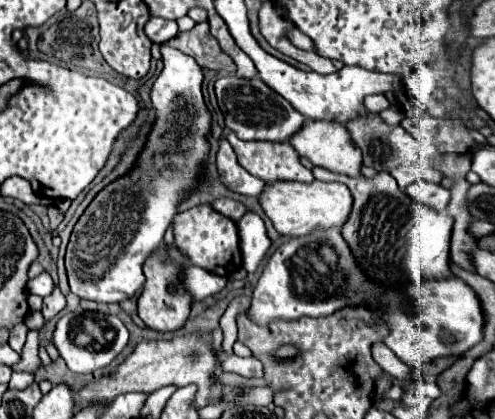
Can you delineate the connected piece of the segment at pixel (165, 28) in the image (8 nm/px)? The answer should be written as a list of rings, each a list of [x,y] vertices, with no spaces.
[[[150,17],[150,21],[146,23],[146,35],[148,35],[154,43],[164,43],[164,41],[172,39],[176,33],[178,33],[176,21]]]

